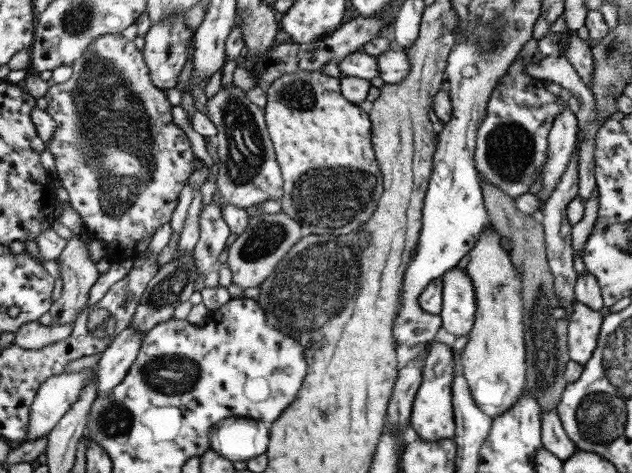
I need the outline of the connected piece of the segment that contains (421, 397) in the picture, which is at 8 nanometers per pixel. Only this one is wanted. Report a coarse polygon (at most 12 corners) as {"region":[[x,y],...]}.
{"region":[[433,342],[413,435],[455,437],[452,348]]}

